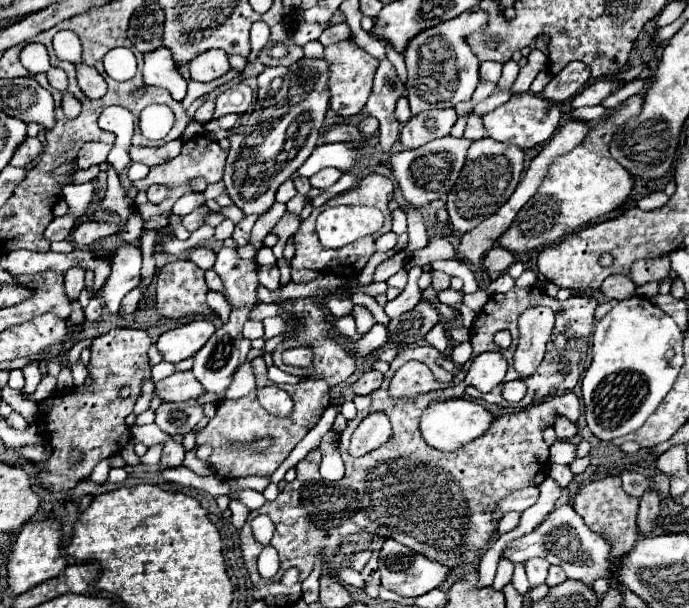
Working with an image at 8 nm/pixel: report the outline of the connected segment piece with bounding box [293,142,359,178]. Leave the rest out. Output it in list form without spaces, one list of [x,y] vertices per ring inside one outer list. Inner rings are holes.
[[[335,142],[335,144],[323,144],[313,150],[313,154],[305,160],[299,170],[295,170],[293,178],[311,178],[319,170],[333,166],[339,170],[349,170],[359,162],[359,150],[351,148],[349,142]]]

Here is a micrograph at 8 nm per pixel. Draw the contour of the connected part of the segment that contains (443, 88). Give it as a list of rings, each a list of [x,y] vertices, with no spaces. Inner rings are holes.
[[[465,12],[451,22],[443,22],[435,28],[423,30],[409,42],[405,50],[405,62],[409,70],[407,80],[407,98],[411,104],[411,112],[419,114],[431,108],[453,108],[459,102],[471,100],[477,84],[479,84],[479,60],[467,46],[465,36],[487,26],[485,12]]]

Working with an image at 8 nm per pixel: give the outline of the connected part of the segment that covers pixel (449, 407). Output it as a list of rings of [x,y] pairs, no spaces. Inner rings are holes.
[[[449,398],[449,400],[433,400],[429,402],[427,410],[421,416],[421,424],[419,430],[425,438],[425,442],[437,450],[449,452],[449,450],[457,450],[461,446],[465,446],[467,442],[479,438],[483,432],[487,432],[487,428],[491,426],[493,416],[483,410],[481,404],[465,400],[465,398]]]

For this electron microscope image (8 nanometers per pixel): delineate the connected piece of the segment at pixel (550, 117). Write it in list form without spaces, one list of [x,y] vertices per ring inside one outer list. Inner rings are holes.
[[[525,92],[525,94],[513,94],[505,106],[499,106],[493,112],[485,114],[483,126],[487,130],[487,136],[491,136],[493,140],[505,142],[505,144],[515,144],[515,146],[527,150],[527,148],[547,142],[553,136],[553,132],[557,130],[559,120],[561,120],[561,112],[555,106],[555,102],[545,100],[543,96]]]

